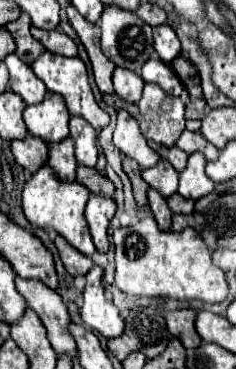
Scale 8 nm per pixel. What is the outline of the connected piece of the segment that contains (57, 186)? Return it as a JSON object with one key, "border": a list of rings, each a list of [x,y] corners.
{"border":[[[44,165],[44,167],[40,167],[40,171],[36,171],[26,181],[24,191],[22,191],[22,209],[24,209],[26,219],[34,227],[58,231],[72,247],[76,247],[78,251],[82,251],[84,255],[90,257],[96,249],[94,249],[94,243],[92,243],[92,237],[88,231],[88,223],[84,219],[84,207],[86,207],[88,197],[90,197],[90,191],[84,185],[80,185],[78,181],[74,181],[74,183],[60,181],[56,177],[56,173],[52,171],[52,167]]]}

